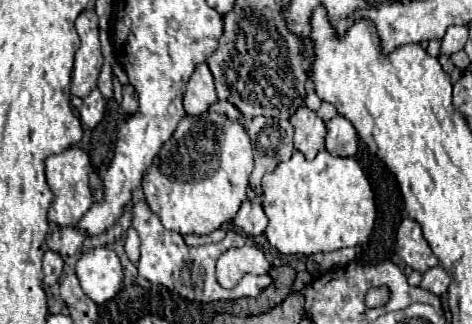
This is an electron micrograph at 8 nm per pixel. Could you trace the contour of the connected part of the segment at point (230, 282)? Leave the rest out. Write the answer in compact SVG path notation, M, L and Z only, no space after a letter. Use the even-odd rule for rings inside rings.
M243 246L223 252L217 260L217 280L223 288L233 288L245 274L267 274L269 262L263 250L255 246Z

